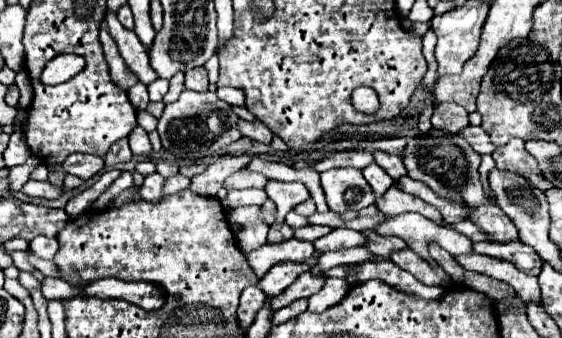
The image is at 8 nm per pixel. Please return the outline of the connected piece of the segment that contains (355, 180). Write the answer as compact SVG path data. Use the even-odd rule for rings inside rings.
M334 168L320 174L326 202L332 212L360 210L374 204L374 194L362 172L356 168Z

